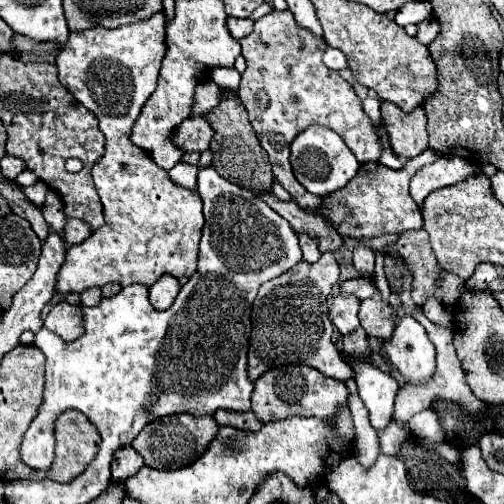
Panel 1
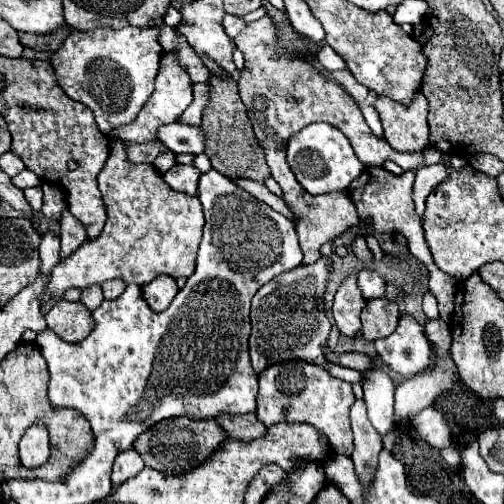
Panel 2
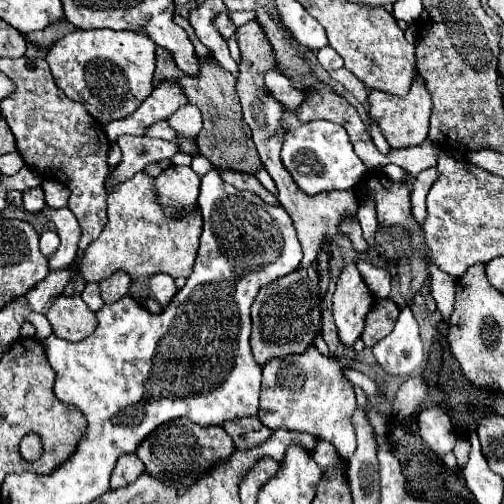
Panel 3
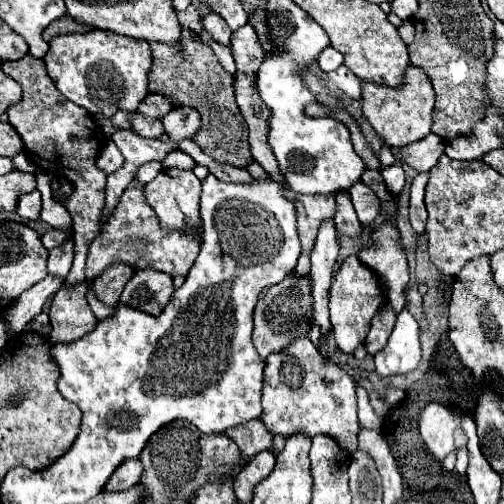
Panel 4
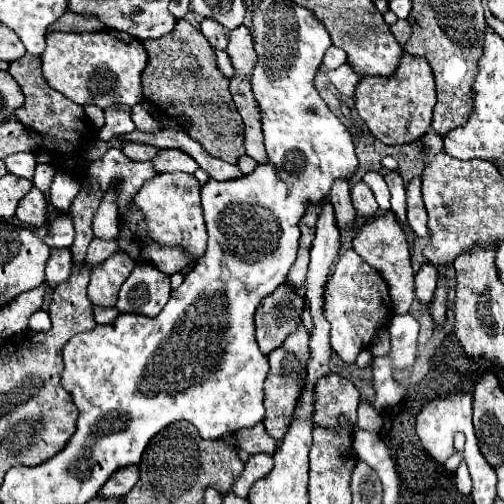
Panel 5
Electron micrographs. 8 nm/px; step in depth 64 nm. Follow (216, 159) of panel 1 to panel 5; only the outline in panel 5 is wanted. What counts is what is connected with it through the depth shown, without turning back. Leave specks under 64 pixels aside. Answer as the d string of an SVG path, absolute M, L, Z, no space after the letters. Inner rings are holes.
M178 20L176 28L168 36L162 36L160 40L144 40L144 48L148 52L148 64L142 72L144 98L150 104L156 104L156 110L162 116L184 118L186 120L186 132L190 134L190 138L194 138L196 142L202 144L206 154L220 158L224 162L236 164L240 154L244 154L244 136L242 136L244 124L240 120L240 114L236 112L232 94L228 90L228 80L216 68L214 50L208 46L208 40L202 36L202 32L196 26L192 26L190 22Z

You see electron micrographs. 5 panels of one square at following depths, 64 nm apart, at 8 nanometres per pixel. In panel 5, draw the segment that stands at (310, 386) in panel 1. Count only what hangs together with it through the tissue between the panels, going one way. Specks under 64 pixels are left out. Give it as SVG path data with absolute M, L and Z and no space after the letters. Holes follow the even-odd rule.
M298 324L296 332L292 332L284 344L280 348L276 348L268 358L270 358L270 374L268 374L268 380L264 384L264 406L266 406L266 418L264 418L264 426L268 430L268 434L274 438L274 440L282 440L288 426L290 426L290 420L294 416L294 408L296 408L296 402L300 398L300 390L302 386L306 384L306 364L308 364L308 330ZM328 374L318 380L314 398L314 424L324 428L336 428L338 416L346 416L352 426L356 424L356 408L360 402L360 394L350 380L336 374Z

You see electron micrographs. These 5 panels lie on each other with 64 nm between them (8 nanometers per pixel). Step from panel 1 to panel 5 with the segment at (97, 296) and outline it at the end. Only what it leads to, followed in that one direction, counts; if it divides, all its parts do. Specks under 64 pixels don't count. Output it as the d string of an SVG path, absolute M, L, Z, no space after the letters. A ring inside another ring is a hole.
M94 308L94 318L98 324L112 324L118 316L116 308Z

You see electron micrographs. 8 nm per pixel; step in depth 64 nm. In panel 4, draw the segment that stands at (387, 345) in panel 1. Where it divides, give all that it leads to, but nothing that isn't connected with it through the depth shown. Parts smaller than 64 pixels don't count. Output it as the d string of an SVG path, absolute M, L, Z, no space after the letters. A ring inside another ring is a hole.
M404 308L396 318L396 326L392 330L392 336L386 348L374 356L376 374L380 378L406 374L418 366L420 356L422 356L422 350L418 340L418 322Z

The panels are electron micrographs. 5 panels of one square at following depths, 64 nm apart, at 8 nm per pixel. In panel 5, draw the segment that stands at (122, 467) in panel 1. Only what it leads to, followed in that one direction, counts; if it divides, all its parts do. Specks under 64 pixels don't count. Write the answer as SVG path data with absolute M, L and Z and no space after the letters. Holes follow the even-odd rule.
M138 466L120 468L102 486L102 490L100 490L98 496L100 498L120 498L120 496L126 496L134 488L136 482L138 482Z

